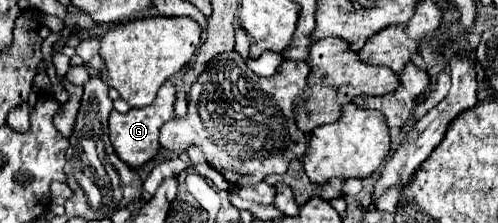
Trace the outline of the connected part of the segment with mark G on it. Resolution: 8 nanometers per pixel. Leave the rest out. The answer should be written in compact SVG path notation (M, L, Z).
M167 81L159 89L155 101L149 107L129 109L125 115L121 115L117 111L113 111L109 115L109 139L111 139L113 149L115 149L115 153L119 155L121 161L125 161L129 167L137 169L137 167L145 165L147 161L151 161L159 153L159 149L161 149L161 145L159 145L159 127L165 121L175 117L173 103L175 103L175 87L173 87L171 81Z

